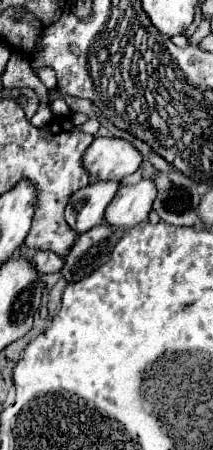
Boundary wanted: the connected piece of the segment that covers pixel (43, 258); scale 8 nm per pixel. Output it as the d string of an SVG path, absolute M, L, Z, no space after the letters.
M35 252L31 258L33 266L37 268L39 274L51 274L51 272L59 272L63 266L63 258L53 254L53 252Z

